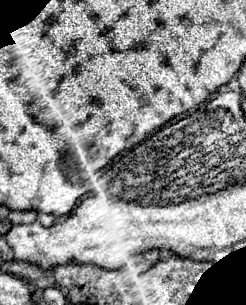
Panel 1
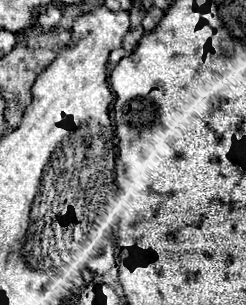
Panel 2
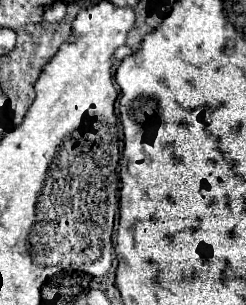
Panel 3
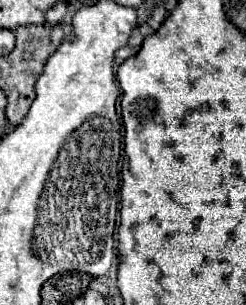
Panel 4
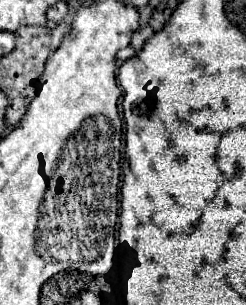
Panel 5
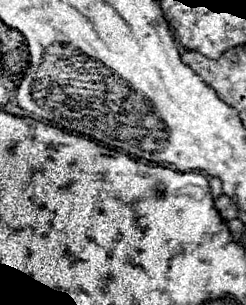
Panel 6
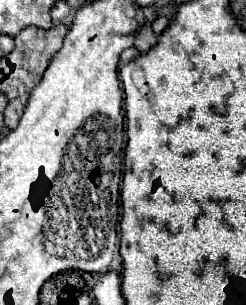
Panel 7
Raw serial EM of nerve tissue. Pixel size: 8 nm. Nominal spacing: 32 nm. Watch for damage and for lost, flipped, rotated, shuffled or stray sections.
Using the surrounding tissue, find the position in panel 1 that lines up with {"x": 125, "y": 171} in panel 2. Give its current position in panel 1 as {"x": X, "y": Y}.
{"x": 130, "y": 137}

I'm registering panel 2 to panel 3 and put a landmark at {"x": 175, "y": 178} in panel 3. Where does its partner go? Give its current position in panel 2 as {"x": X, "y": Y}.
{"x": 178, "y": 174}

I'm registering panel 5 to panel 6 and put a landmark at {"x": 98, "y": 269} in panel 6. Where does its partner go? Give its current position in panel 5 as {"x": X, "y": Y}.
{"x": 241, "y": 140}

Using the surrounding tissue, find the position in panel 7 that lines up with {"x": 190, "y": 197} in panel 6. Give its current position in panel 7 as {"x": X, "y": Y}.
{"x": 145, "y": 75}

